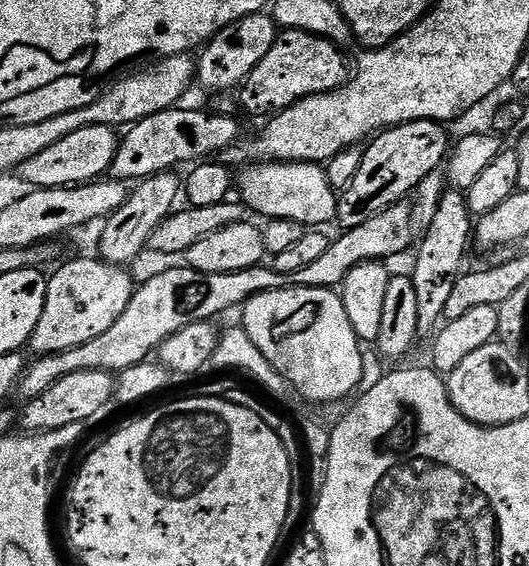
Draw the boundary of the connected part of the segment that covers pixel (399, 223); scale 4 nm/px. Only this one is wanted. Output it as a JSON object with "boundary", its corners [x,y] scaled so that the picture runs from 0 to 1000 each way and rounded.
{"boundary":[[[747,360],[684,399],[641,412],[641,420],[633,419],[626,426],[620,445],[612,445],[612,452],[601,454],[592,466],[582,466],[582,473],[567,473],[567,481],[558,484],[524,484],[503,466],[461,473],[454,481],[408,481],[406,484],[380,484],[350,466],[329,470],[323,477],[306,477],[301,484],[287,486],[270,505],[267,500],[255,511],[250,530],[242,530],[242,544],[234,544],[234,551],[227,551],[227,565],[219,565],[219,572],[212,572],[212,580],[204,580],[204,587],[195,587],[191,594],[181,594],[181,601],[166,601],[166,608],[151,608],[134,618],[66,631],[47,659],[42,661],[42,670],[34,673],[32,701],[38,700],[42,707],[55,707],[76,700],[76,693],[91,693],[91,686],[98,686],[98,678],[106,678],[106,671],[113,671],[136,657],[151,657],[153,654],[229,657],[250,650],[257,643],[278,638],[306,610],[306,604],[318,601],[318,594],[325,594],[325,587],[340,587],[340,580],[355,580],[355,572],[410,564],[410,555],[427,555],[433,548],[444,546],[442,549],[448,549],[465,539],[467,530],[491,516],[535,512],[539,505],[580,505],[582,509],[612,509],[614,512],[645,507],[658,481],[665,481],[665,473],[673,473],[682,463],[732,459],[730,456],[745,456],[750,449],[764,447],[775,433],[777,440],[786,428],[783,410],[786,410],[786,398],[777,380],[777,366],[767,360]]]}

